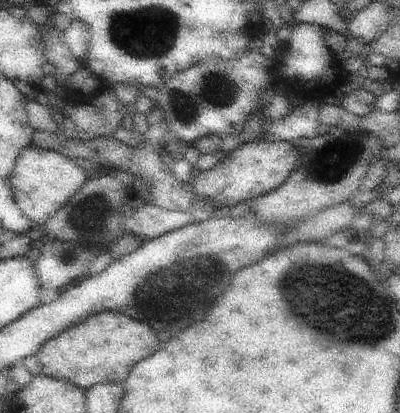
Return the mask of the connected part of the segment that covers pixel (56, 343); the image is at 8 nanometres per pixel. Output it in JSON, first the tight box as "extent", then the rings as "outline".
{"extent":[39,311,158,392],"outline":[[[102,311],[87,321],[71,326],[56,338],[44,344],[39,352],[42,373],[66,379],[85,392],[98,383],[123,385],[135,364],[158,350],[157,332],[142,321],[130,318],[120,311]]]}

